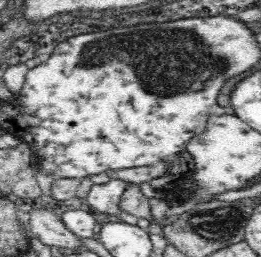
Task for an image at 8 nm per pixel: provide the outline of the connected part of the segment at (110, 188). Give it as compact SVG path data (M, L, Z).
M111 179L107 183L103 183L103 185L93 184L86 198L89 209L99 214L120 217L123 222L130 225L138 225L138 217L123 210L120 206L121 195L123 195L125 187L127 187L125 182L117 179Z

